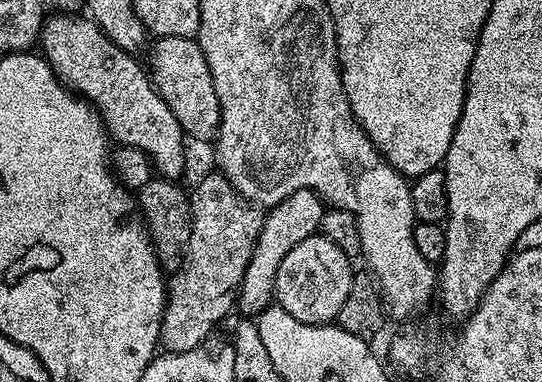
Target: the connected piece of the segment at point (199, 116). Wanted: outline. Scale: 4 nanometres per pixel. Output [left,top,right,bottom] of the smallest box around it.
[150,37,220,141]

